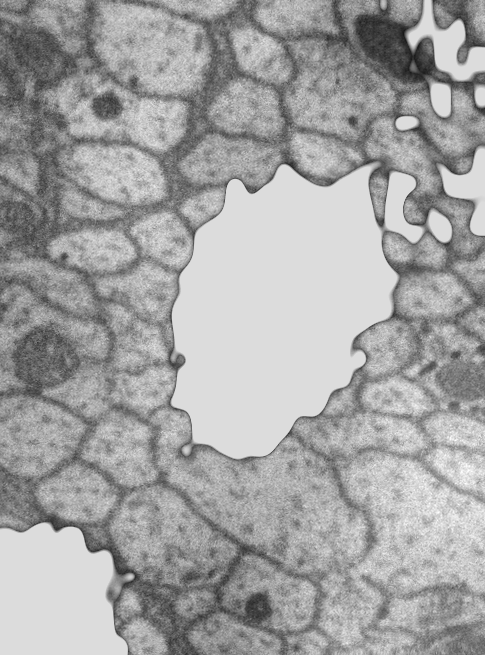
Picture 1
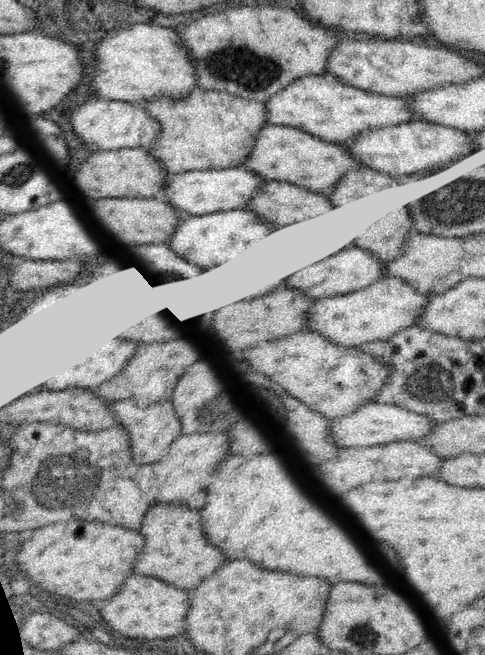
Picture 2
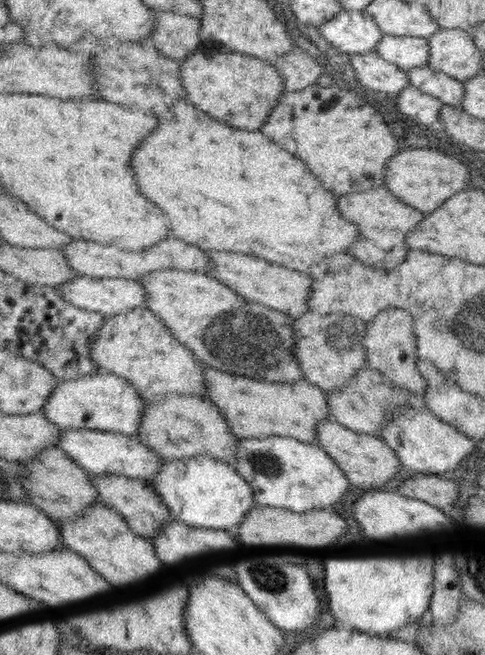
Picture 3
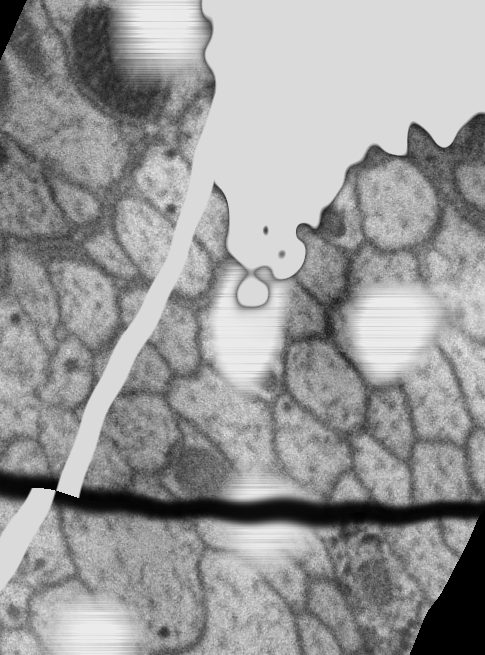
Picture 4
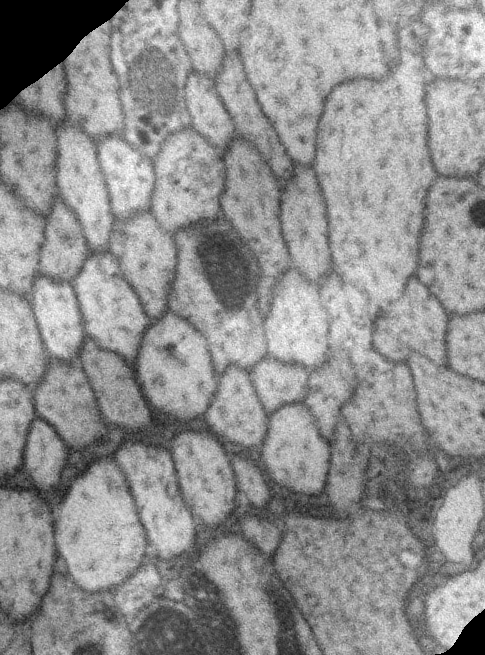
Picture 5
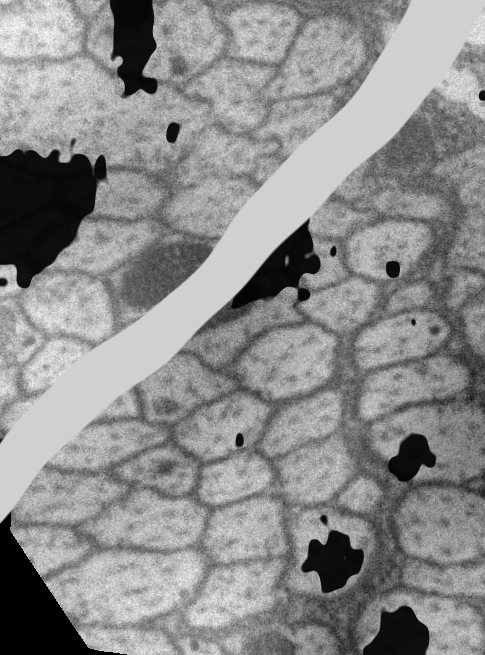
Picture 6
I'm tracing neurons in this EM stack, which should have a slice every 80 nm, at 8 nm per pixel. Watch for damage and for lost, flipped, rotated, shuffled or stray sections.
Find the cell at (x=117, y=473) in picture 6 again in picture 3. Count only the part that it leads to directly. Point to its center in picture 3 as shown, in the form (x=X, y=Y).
(x=139, y=505)

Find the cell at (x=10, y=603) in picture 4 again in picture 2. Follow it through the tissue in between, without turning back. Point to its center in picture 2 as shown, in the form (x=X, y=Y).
(x=300, y=654)

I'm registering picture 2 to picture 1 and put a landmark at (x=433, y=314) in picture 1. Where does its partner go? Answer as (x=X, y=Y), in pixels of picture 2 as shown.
(x=369, y=330)

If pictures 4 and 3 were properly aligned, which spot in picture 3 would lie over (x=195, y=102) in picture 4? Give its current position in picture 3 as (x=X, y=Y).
(x=414, y=579)

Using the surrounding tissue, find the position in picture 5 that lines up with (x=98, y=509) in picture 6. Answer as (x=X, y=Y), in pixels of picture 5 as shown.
(x=10, y=171)

